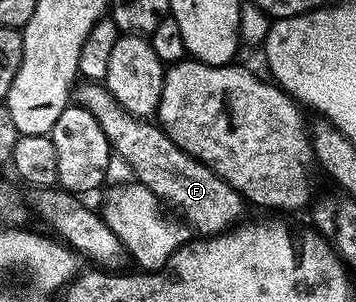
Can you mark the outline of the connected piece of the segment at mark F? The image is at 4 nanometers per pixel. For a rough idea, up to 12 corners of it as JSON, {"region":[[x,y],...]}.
{"region":[[101,82],[76,103],[131,176],[199,236],[243,218],[228,181],[157,122],[129,115]]}

